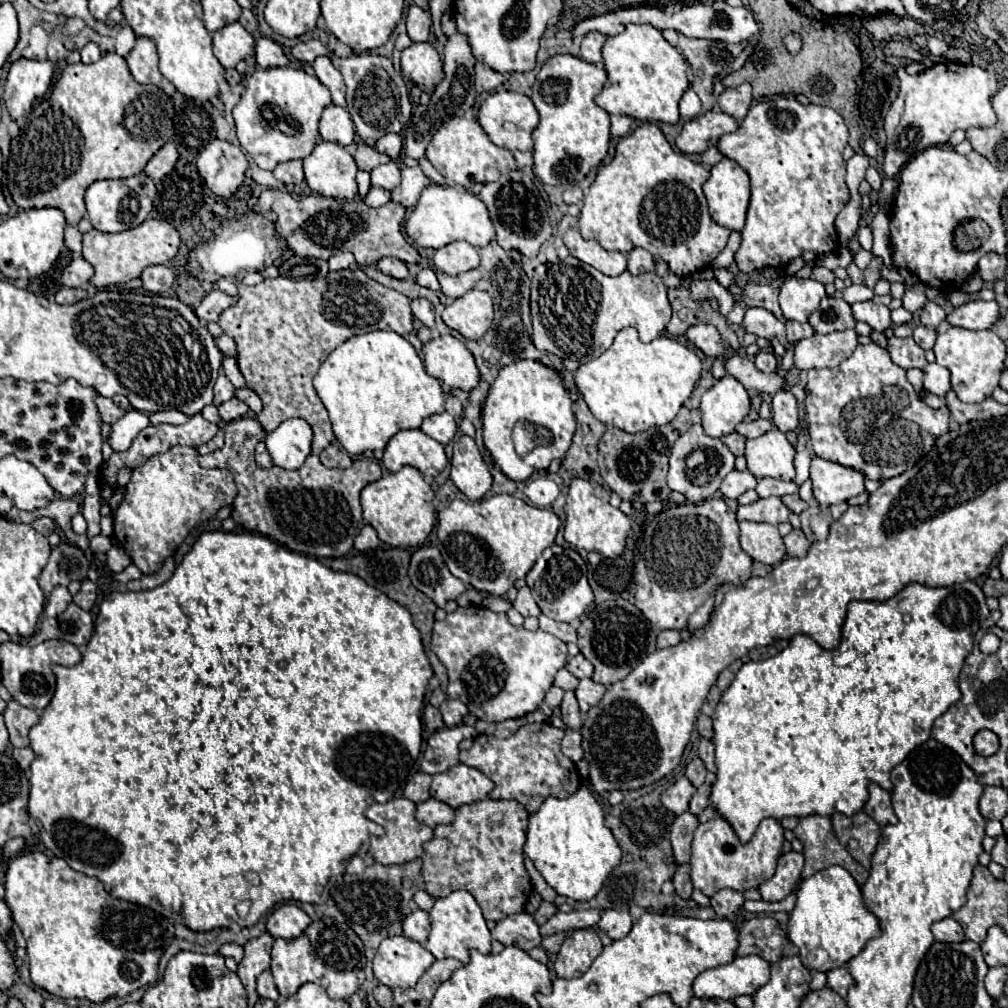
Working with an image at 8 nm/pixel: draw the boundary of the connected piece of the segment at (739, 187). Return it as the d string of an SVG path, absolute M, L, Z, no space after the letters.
M722 159L710 169L704 195L708 199L710 217L718 225L730 231L740 231L744 227L750 201L750 179L736 161Z

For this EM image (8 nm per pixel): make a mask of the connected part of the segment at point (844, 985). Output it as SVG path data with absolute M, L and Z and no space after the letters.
M846 965L828 971L828 983L826 985L832 987L840 997L848 995L848 989L852 987L852 983L854 983L854 979L852 979L852 975L850 975L850 971L848 971Z

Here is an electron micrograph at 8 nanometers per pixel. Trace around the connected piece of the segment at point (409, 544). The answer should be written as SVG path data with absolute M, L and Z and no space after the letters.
M402 467L398 473L390 473L374 483L368 483L362 489L360 499L364 509L364 523L372 525L378 533L378 539L392 547L416 549L428 539L436 525L436 509L432 505L434 491L416 467Z

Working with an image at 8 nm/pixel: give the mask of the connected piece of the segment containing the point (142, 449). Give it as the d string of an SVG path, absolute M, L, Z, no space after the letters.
M200 413L198 415L192 415L184 425L168 425L168 423L160 423L160 425L148 425L146 429L142 429L138 433L138 437L132 441L130 449L126 451L114 451L108 461L104 463L104 467L100 469L100 477L98 477L98 485L100 489L104 485L116 489L116 475L122 467L128 467L128 469L136 469L136 467L142 467L152 455L160 455L164 451L168 451L170 447L174 445L190 445L190 447L200 447L202 443L208 443L218 431L218 425L206 421Z

